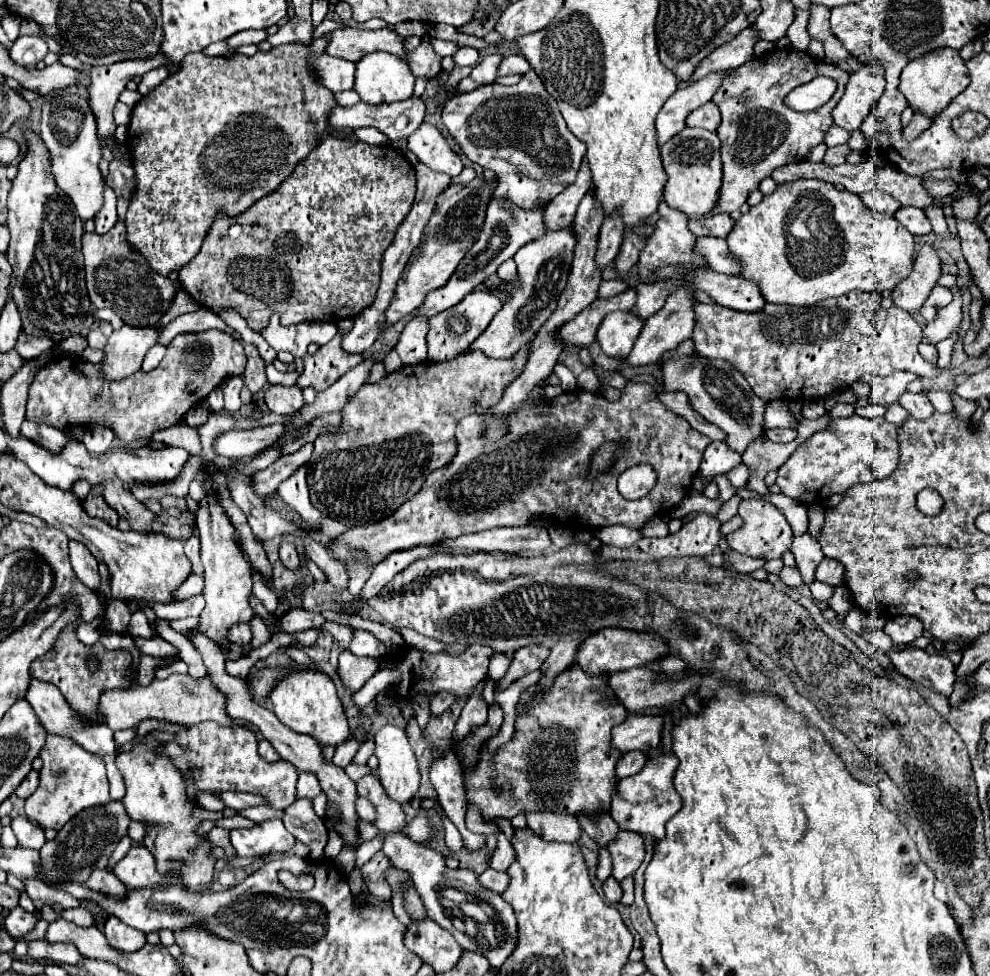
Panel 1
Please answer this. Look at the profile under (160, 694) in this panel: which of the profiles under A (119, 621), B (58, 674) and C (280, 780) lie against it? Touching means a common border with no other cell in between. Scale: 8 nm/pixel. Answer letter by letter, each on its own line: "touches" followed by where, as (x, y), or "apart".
A: apart
B: touches (106, 691)
C: touches (205, 721)

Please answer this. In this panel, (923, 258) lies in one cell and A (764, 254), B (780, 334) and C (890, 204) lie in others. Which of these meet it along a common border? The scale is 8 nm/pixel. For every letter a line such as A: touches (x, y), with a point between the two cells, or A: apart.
A: touches (906, 276)
B: touches (904, 311)
C: apart

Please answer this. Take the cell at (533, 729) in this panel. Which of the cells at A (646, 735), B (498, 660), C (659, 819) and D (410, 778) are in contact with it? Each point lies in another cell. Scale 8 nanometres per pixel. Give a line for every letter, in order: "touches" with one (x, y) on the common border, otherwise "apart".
A: touches (610, 736)
B: apart
C: touches (612, 796)
D: apart

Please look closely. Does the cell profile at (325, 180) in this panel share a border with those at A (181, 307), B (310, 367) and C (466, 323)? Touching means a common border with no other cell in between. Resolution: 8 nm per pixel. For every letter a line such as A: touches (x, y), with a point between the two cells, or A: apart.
A: touches (190, 295)
B: touches (343, 319)
C: apart

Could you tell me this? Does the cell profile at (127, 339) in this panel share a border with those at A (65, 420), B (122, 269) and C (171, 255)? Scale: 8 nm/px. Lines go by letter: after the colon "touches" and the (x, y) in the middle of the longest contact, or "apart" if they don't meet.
A: touches (115, 380)
B: touches (141, 327)
C: apart

